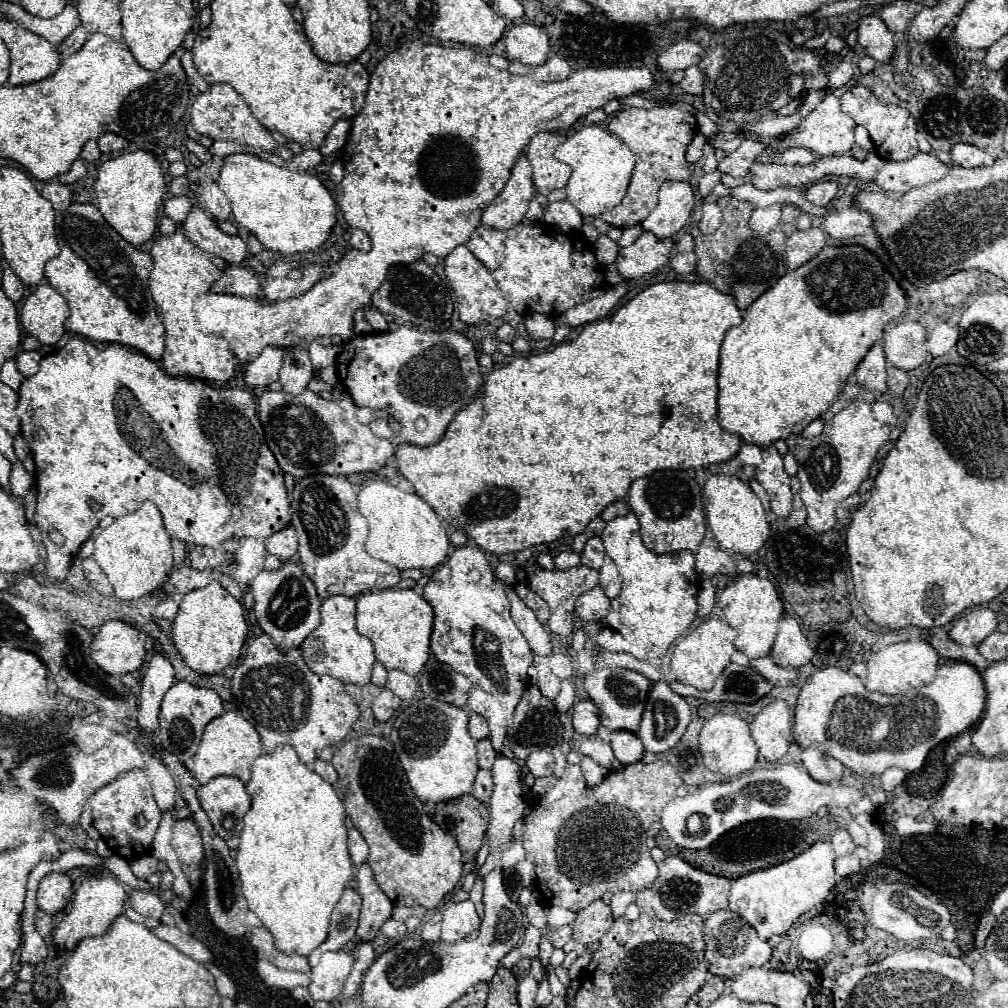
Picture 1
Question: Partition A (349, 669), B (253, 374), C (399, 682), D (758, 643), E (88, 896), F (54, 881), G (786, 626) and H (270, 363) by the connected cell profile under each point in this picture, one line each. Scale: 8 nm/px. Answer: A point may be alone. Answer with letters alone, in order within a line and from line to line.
A
B H
C
D
E
F
G

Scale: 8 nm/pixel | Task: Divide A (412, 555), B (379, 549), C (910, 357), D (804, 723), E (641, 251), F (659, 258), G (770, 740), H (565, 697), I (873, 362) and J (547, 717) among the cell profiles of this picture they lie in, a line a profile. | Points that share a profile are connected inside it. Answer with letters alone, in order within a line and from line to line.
A B
C
D
E F
G
H
I
J

